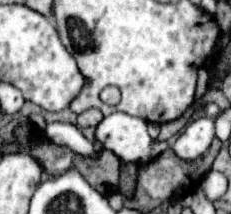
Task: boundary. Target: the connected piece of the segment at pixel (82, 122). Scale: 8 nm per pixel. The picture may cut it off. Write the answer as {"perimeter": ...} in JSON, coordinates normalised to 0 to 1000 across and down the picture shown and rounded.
{"perimeter":[[[394,505],[394,514],[368,514],[368,523],[351,523],[351,533],[333,542],[333,589],[342,589],[342,598],[420,589],[437,561],[446,561],[446,533],[437,533],[429,514]]]}

